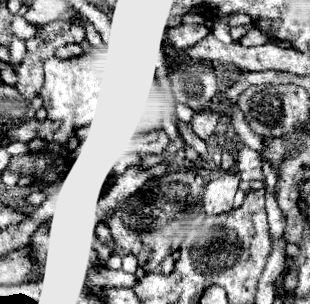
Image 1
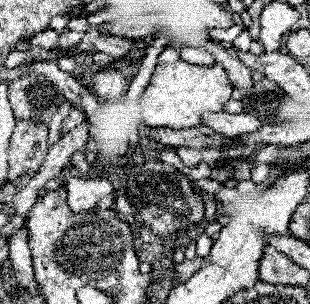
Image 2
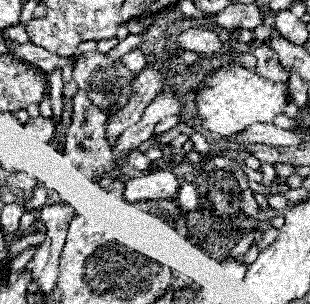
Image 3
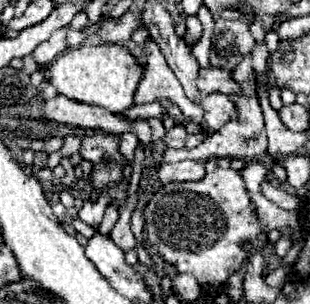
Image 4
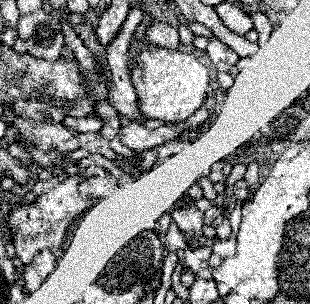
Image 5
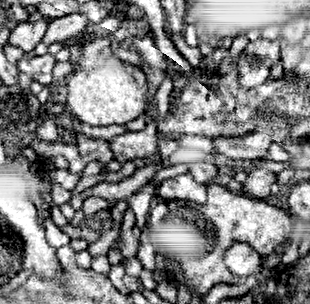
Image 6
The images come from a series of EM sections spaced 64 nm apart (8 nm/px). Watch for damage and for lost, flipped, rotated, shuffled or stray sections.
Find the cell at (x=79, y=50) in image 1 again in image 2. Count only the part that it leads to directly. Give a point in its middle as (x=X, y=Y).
(x=200, y=57)

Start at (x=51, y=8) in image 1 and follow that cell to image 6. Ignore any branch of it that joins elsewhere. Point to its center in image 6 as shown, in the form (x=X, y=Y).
(x=27, y=34)

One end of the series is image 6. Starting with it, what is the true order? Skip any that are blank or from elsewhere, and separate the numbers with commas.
6, 5, 4, 3, 2, 1

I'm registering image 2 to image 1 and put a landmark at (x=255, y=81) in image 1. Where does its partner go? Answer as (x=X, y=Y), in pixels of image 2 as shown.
(x=50, y=77)

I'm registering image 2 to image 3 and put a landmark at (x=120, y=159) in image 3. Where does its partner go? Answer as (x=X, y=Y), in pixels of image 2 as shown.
(x=63, y=164)

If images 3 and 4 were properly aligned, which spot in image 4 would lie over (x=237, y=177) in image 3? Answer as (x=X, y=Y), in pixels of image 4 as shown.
(x=97, y=159)

